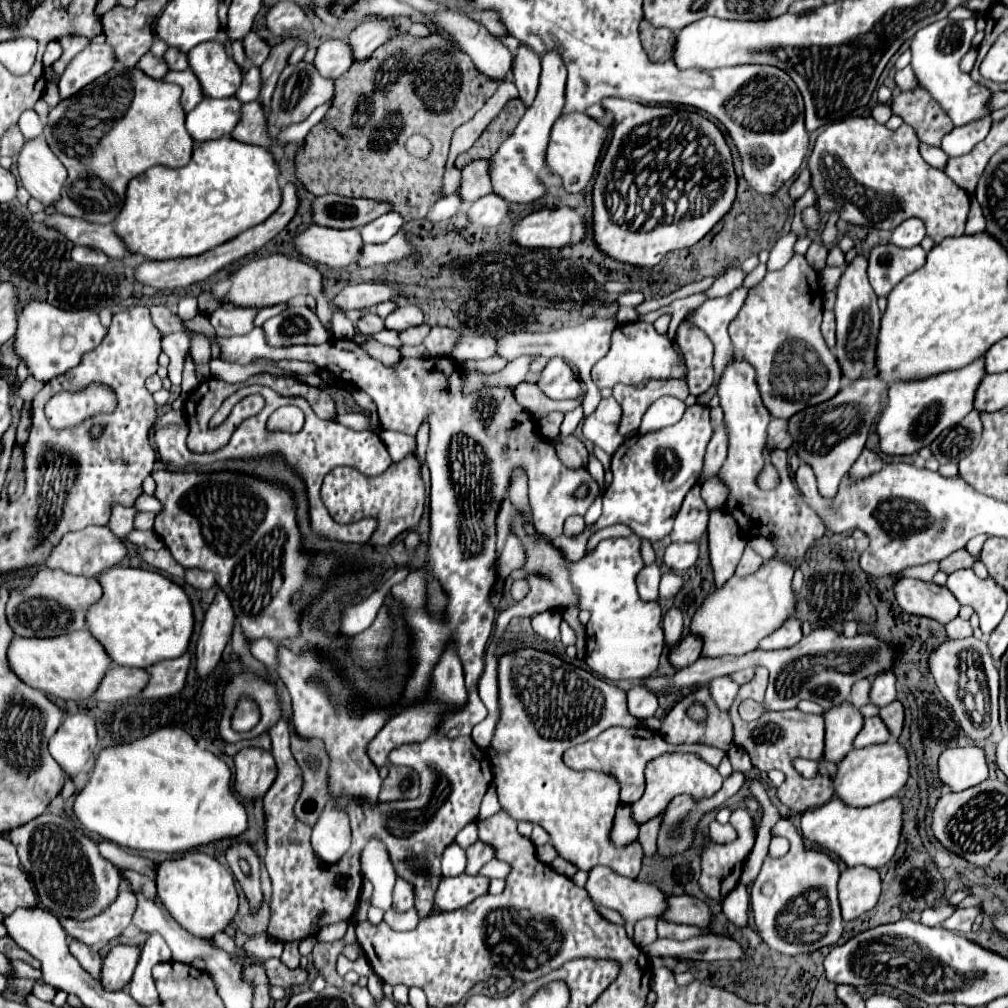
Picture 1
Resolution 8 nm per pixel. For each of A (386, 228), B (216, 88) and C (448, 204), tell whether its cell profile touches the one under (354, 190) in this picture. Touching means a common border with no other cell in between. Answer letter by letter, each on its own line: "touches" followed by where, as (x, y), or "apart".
A: touches (398, 214)
B: apart
C: touches (432, 205)

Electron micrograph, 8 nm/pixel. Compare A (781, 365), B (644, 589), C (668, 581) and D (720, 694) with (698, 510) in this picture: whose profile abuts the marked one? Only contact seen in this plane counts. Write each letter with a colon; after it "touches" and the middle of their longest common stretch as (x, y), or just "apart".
A: apart
B: apart
C: apart
D: apart

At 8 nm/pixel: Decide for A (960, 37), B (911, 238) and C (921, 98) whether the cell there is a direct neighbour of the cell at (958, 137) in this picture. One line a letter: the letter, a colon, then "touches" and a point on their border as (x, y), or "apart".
A: touches (972, 121)
B: apart
C: touches (945, 134)

